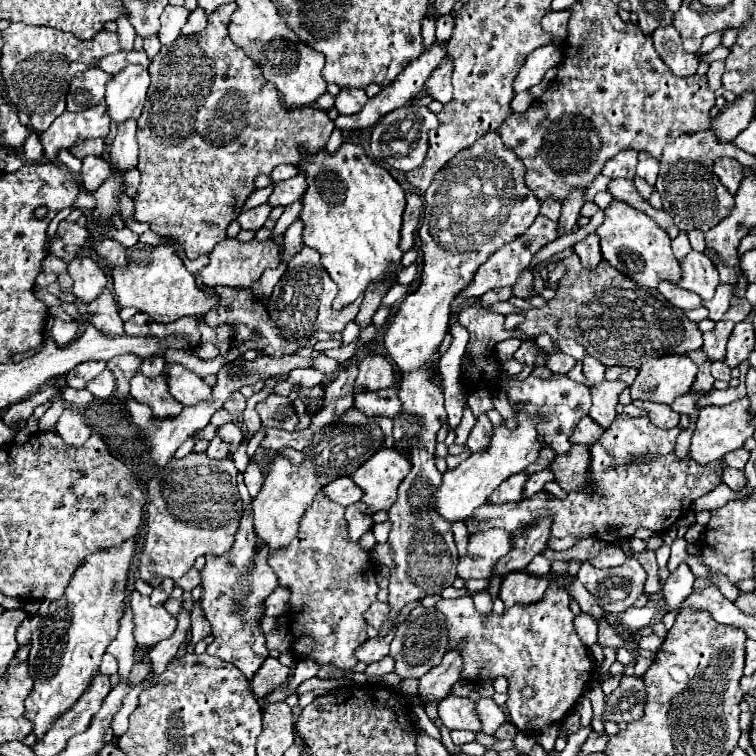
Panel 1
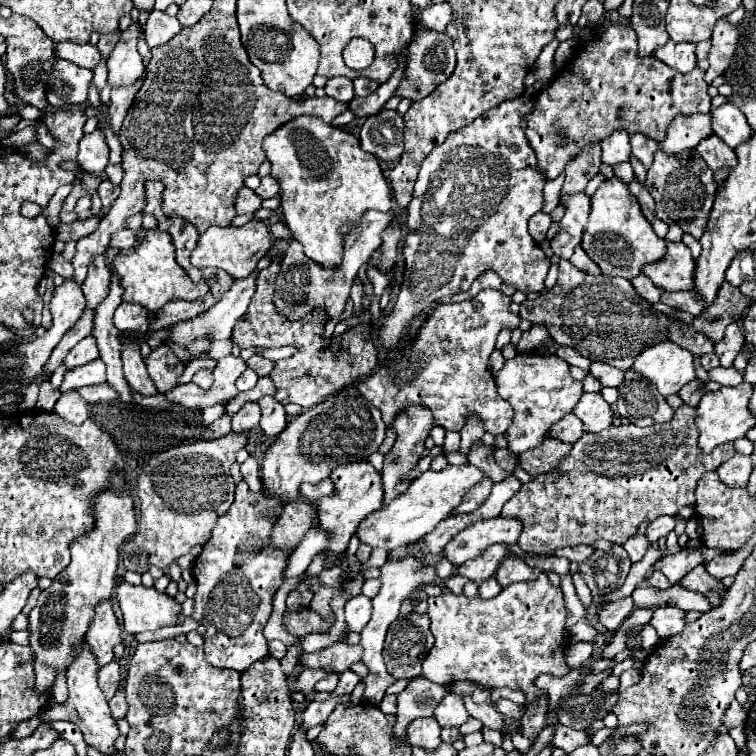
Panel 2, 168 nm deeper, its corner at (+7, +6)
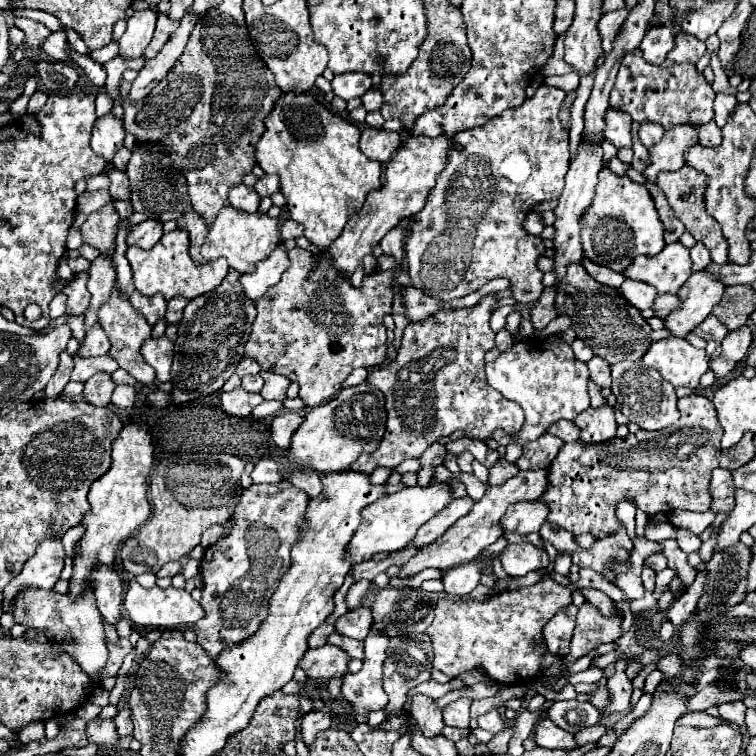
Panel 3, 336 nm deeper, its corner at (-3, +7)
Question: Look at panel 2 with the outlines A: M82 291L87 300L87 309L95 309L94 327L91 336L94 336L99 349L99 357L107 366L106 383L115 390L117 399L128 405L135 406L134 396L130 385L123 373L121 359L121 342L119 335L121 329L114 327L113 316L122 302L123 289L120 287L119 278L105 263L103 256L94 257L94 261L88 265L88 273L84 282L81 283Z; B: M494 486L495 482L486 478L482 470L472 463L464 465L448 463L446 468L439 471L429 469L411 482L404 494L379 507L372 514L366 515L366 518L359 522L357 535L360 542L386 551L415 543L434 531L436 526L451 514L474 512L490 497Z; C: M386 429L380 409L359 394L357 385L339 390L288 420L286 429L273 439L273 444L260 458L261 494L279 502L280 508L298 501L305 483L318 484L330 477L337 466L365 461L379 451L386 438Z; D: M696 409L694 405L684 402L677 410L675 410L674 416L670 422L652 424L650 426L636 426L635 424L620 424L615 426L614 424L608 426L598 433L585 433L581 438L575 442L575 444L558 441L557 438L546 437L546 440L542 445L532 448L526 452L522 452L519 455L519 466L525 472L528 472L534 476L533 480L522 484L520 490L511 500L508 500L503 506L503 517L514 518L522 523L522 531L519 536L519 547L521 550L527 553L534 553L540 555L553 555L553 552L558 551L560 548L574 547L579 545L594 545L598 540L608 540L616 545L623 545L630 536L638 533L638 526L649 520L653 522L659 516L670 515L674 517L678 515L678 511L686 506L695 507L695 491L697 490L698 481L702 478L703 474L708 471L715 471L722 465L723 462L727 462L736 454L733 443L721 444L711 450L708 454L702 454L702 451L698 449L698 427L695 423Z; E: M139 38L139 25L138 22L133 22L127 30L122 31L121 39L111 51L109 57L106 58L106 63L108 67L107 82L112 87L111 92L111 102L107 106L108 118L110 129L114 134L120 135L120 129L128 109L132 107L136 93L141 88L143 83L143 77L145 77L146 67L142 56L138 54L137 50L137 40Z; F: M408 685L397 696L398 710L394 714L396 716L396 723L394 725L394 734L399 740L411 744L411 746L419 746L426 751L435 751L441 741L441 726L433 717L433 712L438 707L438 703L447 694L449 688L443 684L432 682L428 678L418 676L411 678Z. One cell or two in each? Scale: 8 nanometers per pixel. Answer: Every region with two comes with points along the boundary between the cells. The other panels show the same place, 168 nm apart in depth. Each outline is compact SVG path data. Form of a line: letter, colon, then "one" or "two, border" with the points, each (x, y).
A: two, border (113, 273), (109, 277), (106, 297), (94, 308)
B: two, border (486, 478), (479, 481), (463, 496), (454, 512)
C: one
D: two, border (573, 445), (556, 469), (550, 473), (540, 473), (534, 477)
E: two, border (142, 79), (139, 78), (132, 85), (119, 86), (112, 89)
F: two, border (432, 717), (420, 716), (415, 718), (405, 728), (405, 740)

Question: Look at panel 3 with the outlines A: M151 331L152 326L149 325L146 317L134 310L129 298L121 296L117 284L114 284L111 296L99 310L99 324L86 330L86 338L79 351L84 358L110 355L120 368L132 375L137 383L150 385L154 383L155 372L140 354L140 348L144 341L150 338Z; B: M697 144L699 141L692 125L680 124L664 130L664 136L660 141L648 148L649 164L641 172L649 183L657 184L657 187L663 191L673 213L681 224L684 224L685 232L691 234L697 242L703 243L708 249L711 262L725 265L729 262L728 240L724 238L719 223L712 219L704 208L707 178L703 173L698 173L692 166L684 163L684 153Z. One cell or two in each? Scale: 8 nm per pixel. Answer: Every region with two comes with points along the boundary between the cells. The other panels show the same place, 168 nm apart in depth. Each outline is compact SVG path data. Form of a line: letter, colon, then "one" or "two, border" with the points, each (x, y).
A: two, border (99, 323), (110, 342), (108, 354)
B: two, border (685, 164), (676, 170), (662, 171), (656, 178), (657, 183)

